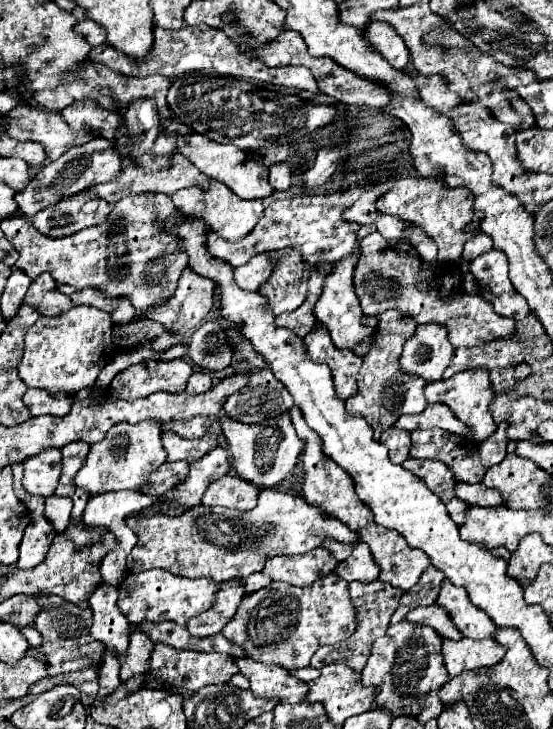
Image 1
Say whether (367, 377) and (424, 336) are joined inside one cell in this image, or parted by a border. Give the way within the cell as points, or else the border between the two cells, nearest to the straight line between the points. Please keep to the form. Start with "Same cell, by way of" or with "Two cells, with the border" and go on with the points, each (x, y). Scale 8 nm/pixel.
Two cells, with the border (417, 325), (414, 335), (406, 340), (402, 348), (402, 353), (399, 357), (399, 369), (402, 372), (419, 376), (427, 383)

